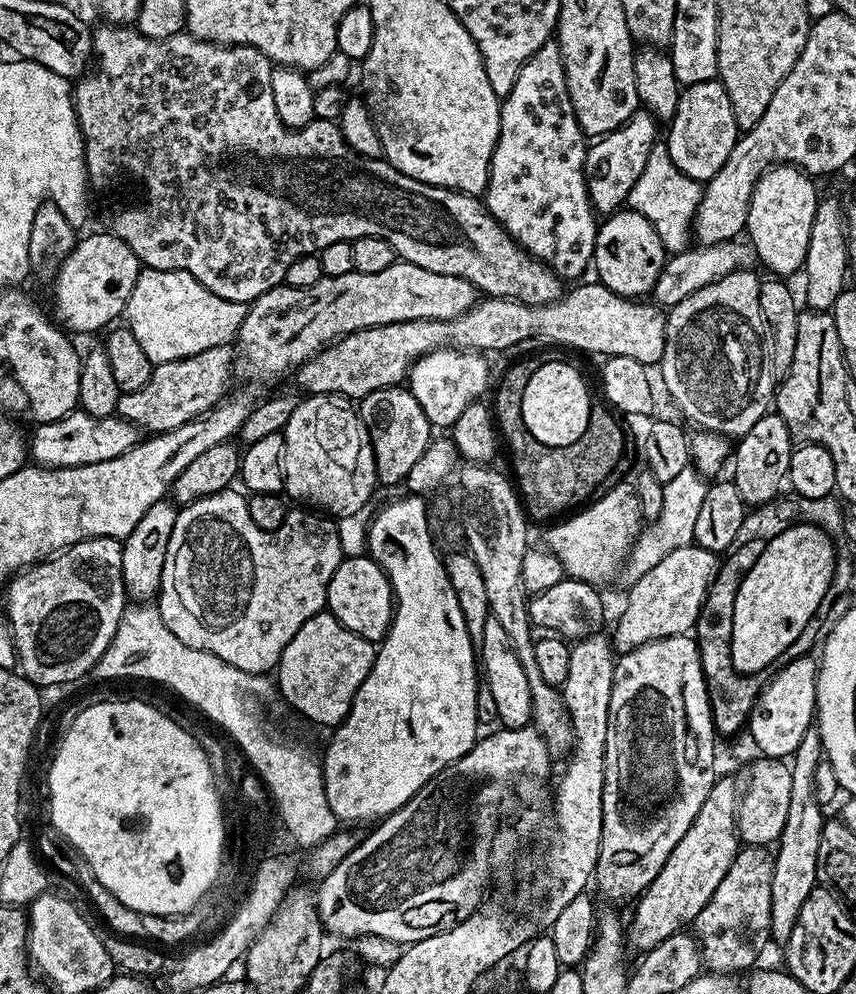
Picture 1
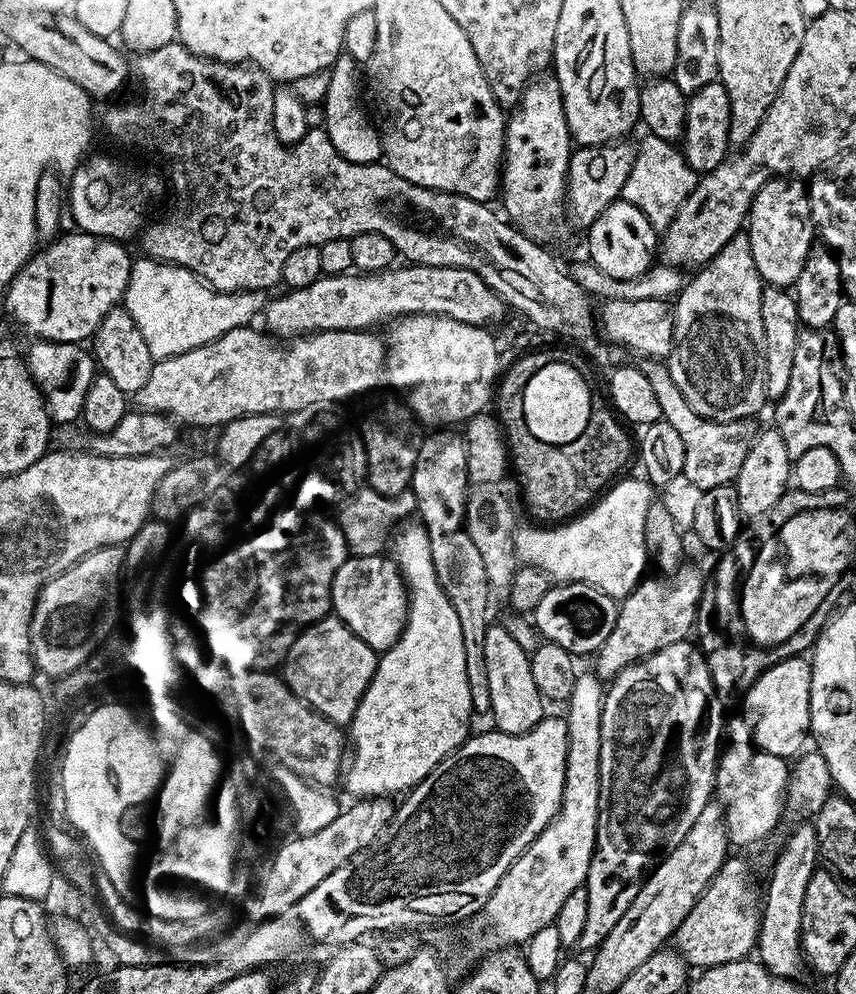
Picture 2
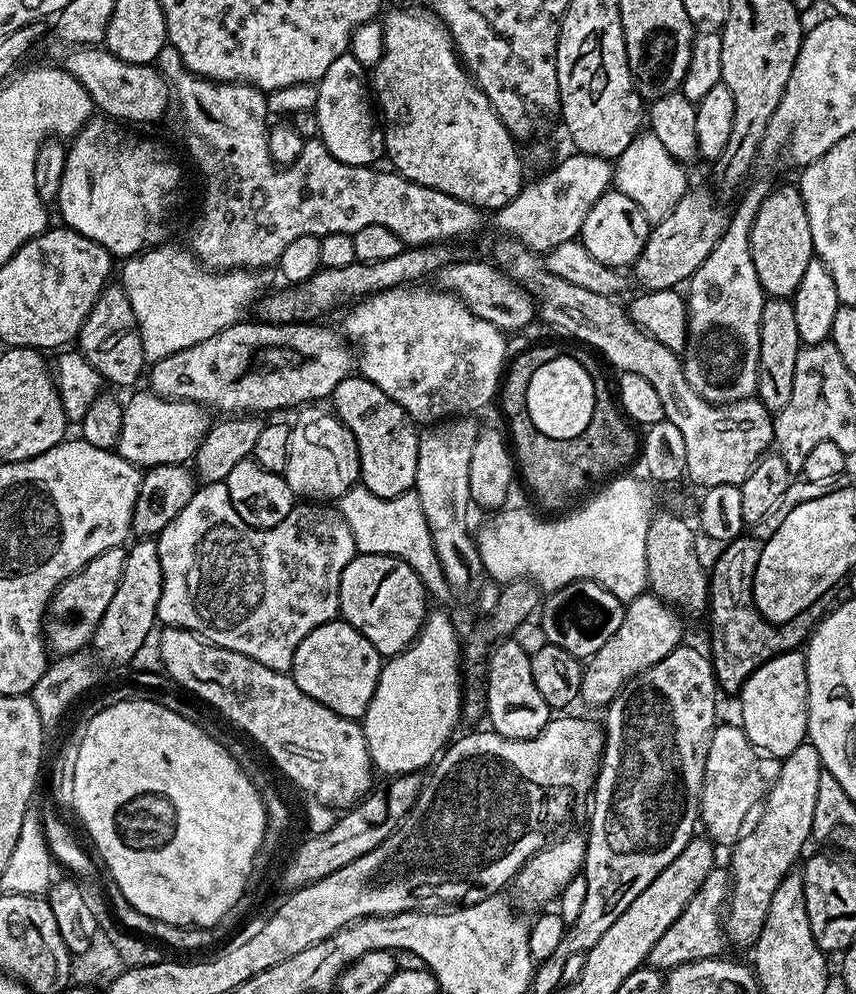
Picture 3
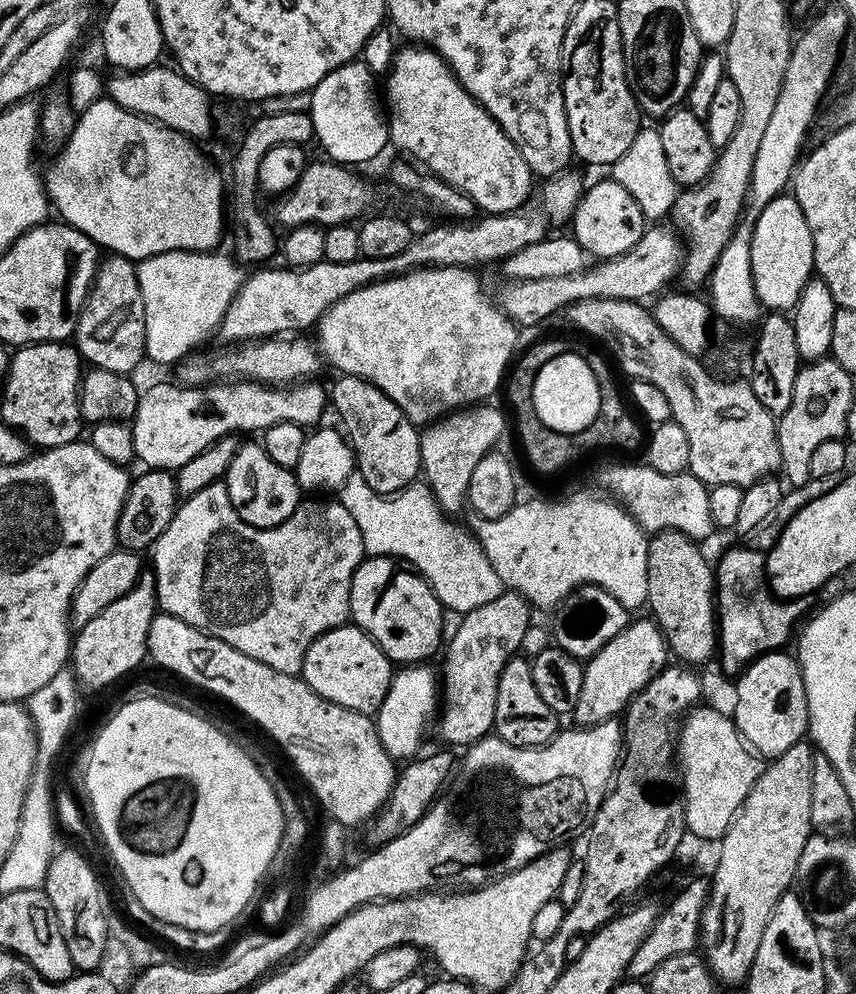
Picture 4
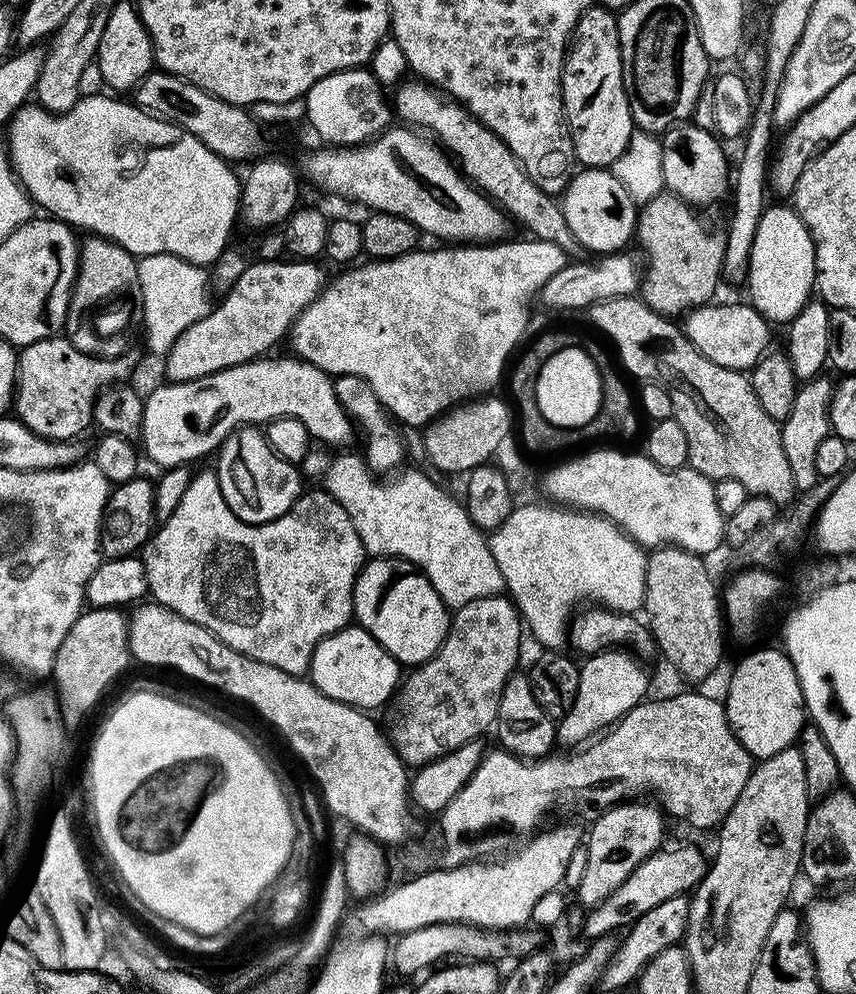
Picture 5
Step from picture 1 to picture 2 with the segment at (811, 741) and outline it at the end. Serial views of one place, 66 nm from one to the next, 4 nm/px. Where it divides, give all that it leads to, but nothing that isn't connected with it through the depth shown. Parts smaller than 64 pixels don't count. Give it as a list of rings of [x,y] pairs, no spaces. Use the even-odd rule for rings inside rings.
[[[815,823],[798,825],[789,834],[772,868],[768,889],[765,892],[763,889],[758,959],[773,976],[796,978],[800,971],[805,971],[804,951],[800,949],[802,902],[806,902],[806,886],[810,886],[810,878],[818,871],[819,854]]]

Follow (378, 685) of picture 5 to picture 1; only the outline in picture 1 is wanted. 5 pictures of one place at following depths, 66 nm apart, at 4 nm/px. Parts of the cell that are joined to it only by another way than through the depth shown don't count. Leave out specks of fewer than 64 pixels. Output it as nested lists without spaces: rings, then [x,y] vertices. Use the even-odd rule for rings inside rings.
[[[325,610],[307,620],[302,630],[290,638],[286,650],[282,650],[274,677],[280,683],[285,702],[294,711],[316,724],[335,726],[344,721],[352,708],[354,694],[358,694],[358,686],[362,686],[366,674],[370,674],[375,657],[373,641],[354,634]]]

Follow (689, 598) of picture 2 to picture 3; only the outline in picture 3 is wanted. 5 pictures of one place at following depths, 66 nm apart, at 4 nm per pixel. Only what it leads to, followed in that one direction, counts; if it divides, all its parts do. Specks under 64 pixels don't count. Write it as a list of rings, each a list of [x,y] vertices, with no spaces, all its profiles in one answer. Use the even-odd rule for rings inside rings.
[[[645,594],[627,601],[622,618],[622,626],[614,630],[614,638],[602,646],[583,665],[580,700],[592,708],[603,709],[628,685],[639,672],[662,662],[666,654],[681,647],[680,620],[672,605],[664,603],[657,596]]]

